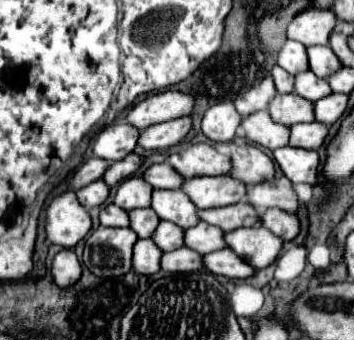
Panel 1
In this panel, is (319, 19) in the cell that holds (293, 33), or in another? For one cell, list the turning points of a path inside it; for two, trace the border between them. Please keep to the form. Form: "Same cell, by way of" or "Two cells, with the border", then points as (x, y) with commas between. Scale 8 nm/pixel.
Same cell, by way of (306, 26)

